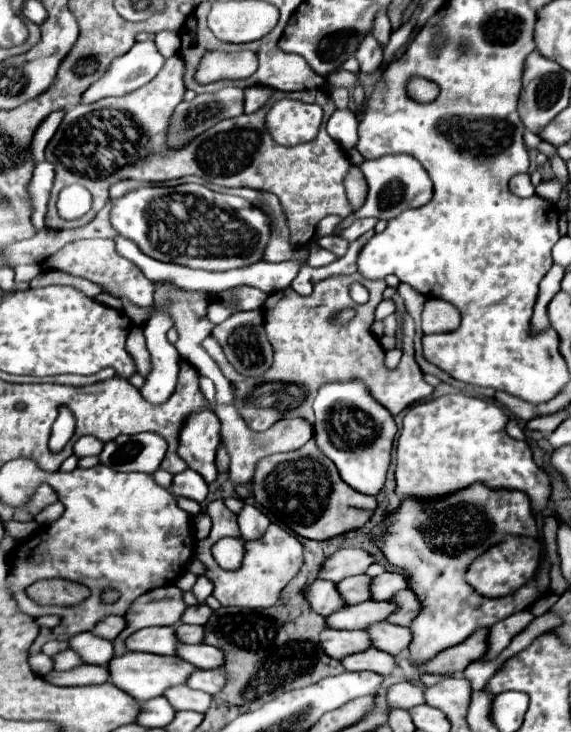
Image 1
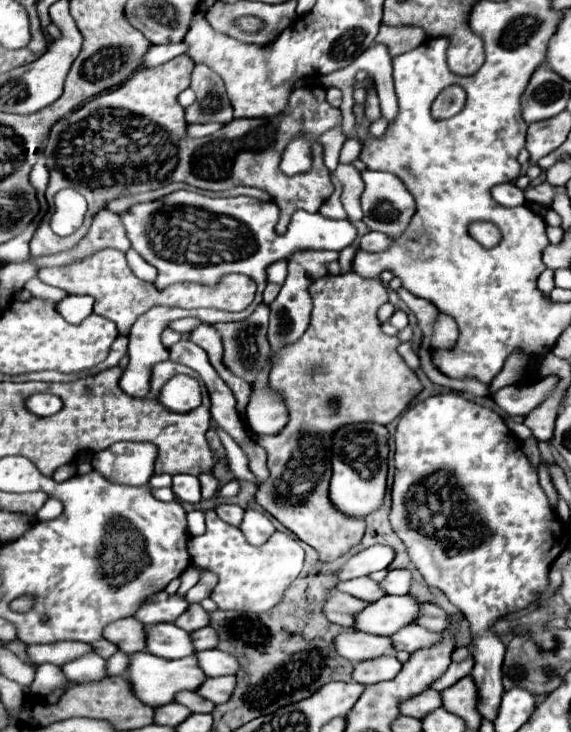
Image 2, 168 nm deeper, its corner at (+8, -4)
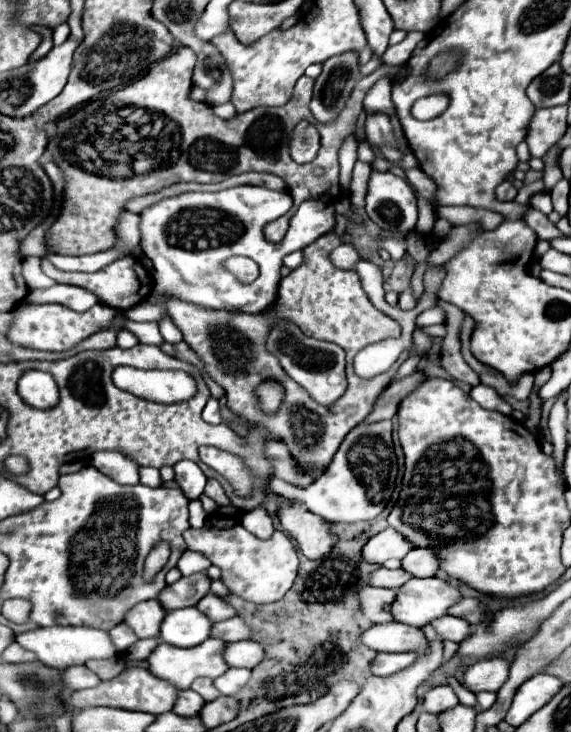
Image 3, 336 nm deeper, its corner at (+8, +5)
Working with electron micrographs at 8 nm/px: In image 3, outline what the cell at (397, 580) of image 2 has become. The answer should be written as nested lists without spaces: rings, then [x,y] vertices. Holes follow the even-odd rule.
[[[411,550],[403,560],[401,560],[401,570],[411,574],[413,578],[429,578],[437,572],[439,560],[431,550]]]

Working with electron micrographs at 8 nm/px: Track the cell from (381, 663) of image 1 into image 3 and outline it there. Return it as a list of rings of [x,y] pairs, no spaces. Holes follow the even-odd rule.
[[[395,652],[395,654],[377,654],[371,662],[371,674],[391,676],[403,666],[409,666],[415,660],[415,652]]]

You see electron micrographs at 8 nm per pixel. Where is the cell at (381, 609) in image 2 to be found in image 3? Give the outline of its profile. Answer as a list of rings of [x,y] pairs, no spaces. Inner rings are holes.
[[[411,578],[401,588],[389,606],[389,614],[395,622],[409,626],[425,626],[433,618],[439,618],[453,606],[461,594],[451,584],[439,578]]]

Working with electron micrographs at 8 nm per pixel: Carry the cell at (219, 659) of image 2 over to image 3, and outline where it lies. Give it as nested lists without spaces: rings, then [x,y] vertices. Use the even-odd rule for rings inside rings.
[[[251,640],[227,642],[227,646],[223,648],[223,660],[227,662],[227,666],[251,668],[255,666],[255,662],[259,662],[259,658],[263,658],[263,648]]]

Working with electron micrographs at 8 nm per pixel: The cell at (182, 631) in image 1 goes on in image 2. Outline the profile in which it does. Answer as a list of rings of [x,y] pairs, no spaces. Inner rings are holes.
[[[203,627],[199,631],[191,633],[195,651],[205,651],[205,649],[215,649],[219,645],[219,635],[213,627]]]

